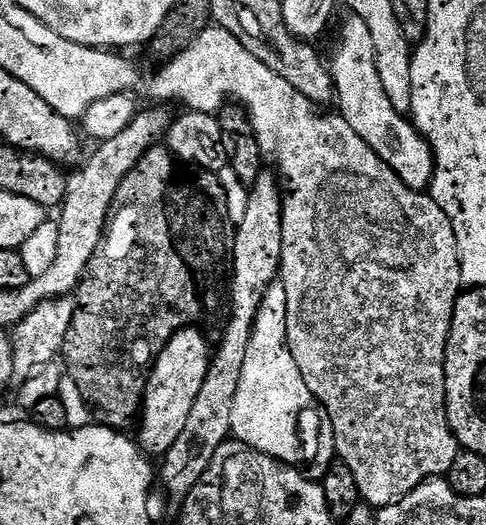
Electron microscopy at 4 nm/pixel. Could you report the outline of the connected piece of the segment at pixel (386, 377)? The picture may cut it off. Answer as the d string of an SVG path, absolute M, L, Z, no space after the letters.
M209 25L198 37L198 41L194 41L194 45L167 60L161 67L164 68L144 83L144 91L150 98L177 99L178 102L185 103L185 108L205 111L208 115L221 112L229 101L239 105L252 123L252 134L261 145L262 155L276 162L275 170L286 184L282 209L282 261L278 281L286 289L288 348L298 365L298 373L302 373L302 381L306 381L310 389L313 400L328 411L333 421L337 456L343 463L350 465L351 471L354 472L354 481L358 481L361 500L373 509L388 507L427 479L447 476L450 465L454 465L458 444L448 424L444 358L454 317L454 305L462 290L458 241L454 237L454 225L450 217L442 213L442 209L432 200L431 194L407 187L382 162L378 153L374 153L374 149L370 149L370 145L366 145L366 141L362 141L362 137L358 137L358 133L350 129L343 115L323 115L320 112L323 110L317 104L302 97L302 93L298 93L298 89L294 89L294 85L286 81L286 77L278 77L274 69L262 65L262 61L258 61L258 57L254 57L254 53L250 53L250 49L242 46L238 37L234 37L226 29Z

